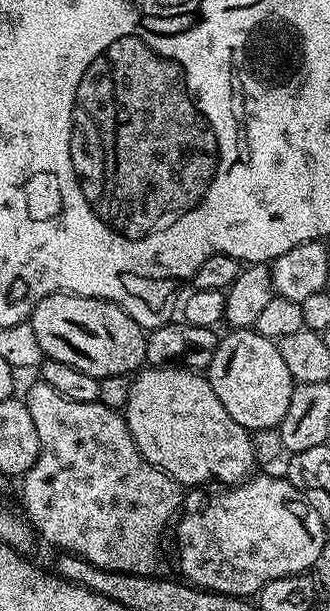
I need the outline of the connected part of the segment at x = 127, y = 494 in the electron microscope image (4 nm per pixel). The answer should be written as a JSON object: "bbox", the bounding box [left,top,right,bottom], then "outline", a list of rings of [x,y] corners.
{"bbox":[20,382,184,576],"outline":[[[35,382],[24,393],[24,399],[28,406],[28,414],[32,414],[32,422],[36,425],[36,434],[40,438],[40,450],[38,451],[36,462],[20,480],[20,484],[22,484],[23,508],[21,511],[24,513],[30,527],[34,529],[35,533],[47,545],[50,543],[54,548],[62,548],[58,550],[72,556],[79,556],[81,560],[86,560],[97,568],[103,568],[109,572],[136,574],[137,576],[155,575],[161,569],[158,567],[162,564],[162,535],[165,532],[167,535],[172,521],[177,517],[182,506],[184,499],[183,485],[179,484],[177,480],[173,480],[168,473],[160,471],[155,464],[149,464],[143,458],[136,446],[136,442],[132,438],[132,434],[128,430],[126,417],[119,409],[99,404],[97,400],[93,400],[92,402],[72,402],[72,398],[64,398],[64,394],[56,394],[56,390],[52,390],[52,386],[41,382]]]}

